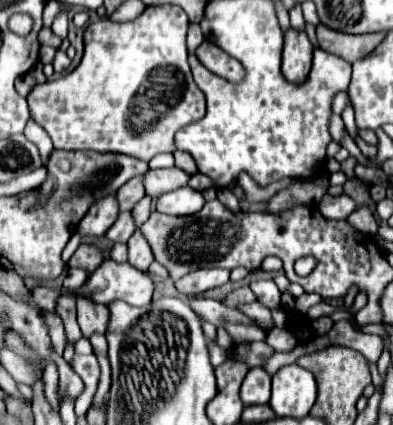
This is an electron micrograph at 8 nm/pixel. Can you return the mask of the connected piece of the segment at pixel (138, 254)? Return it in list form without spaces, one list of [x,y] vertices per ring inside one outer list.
[[[135,231],[131,235],[131,239],[127,241],[127,247],[129,247],[129,265],[133,265],[135,269],[139,271],[147,271],[147,267],[153,263],[153,253],[151,253],[151,247],[149,243],[145,241],[145,237],[141,235],[141,231]]]

